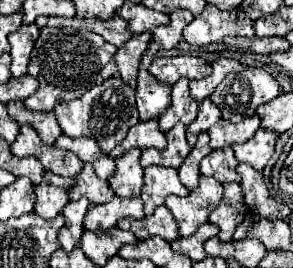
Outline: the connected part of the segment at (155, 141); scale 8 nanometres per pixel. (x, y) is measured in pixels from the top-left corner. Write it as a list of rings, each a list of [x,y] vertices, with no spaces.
[[[148,120],[148,122],[138,122],[136,126],[130,128],[128,136],[122,140],[122,144],[118,144],[112,152],[108,152],[110,158],[118,158],[124,152],[128,152],[130,148],[166,148],[166,134],[160,132],[158,128],[158,120]]]

